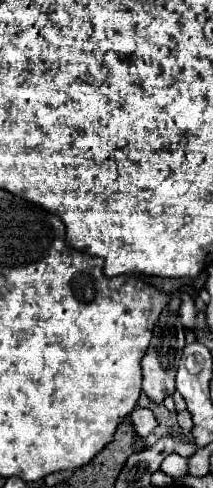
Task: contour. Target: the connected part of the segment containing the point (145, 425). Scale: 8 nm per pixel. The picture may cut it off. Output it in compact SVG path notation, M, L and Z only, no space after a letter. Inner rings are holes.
M137 407L131 413L131 423L133 423L137 435L143 437L143 439L157 427L157 419L155 419L153 411L151 409L141 409L141 407Z

